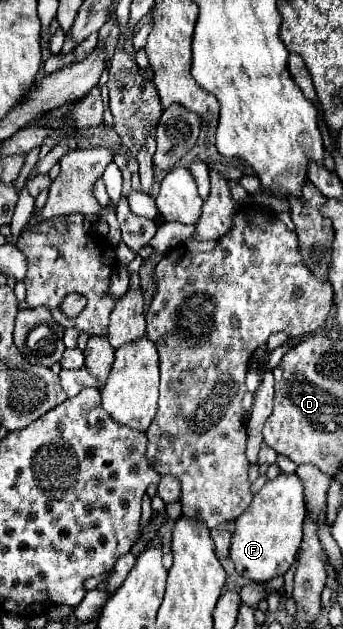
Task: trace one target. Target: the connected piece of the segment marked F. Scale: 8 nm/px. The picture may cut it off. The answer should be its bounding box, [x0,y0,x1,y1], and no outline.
[230,475,306,583]

